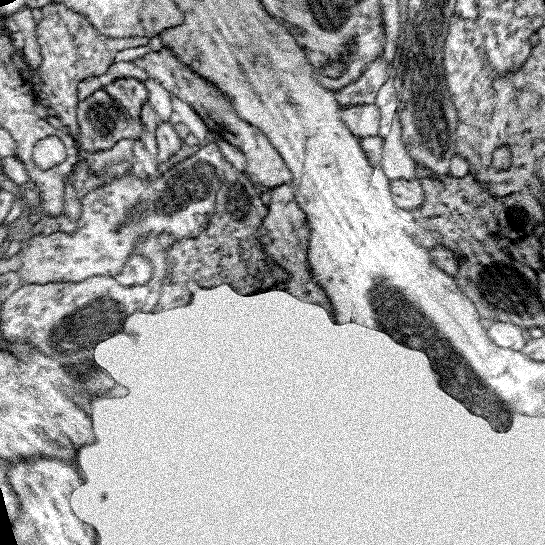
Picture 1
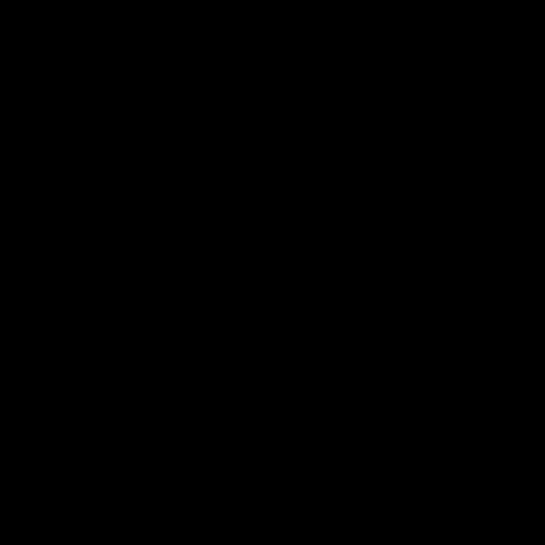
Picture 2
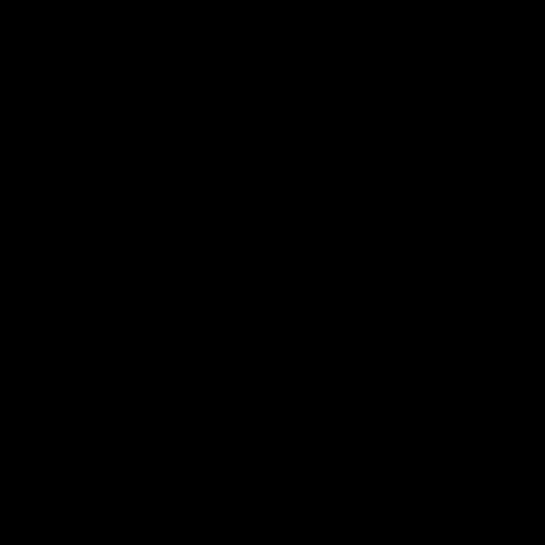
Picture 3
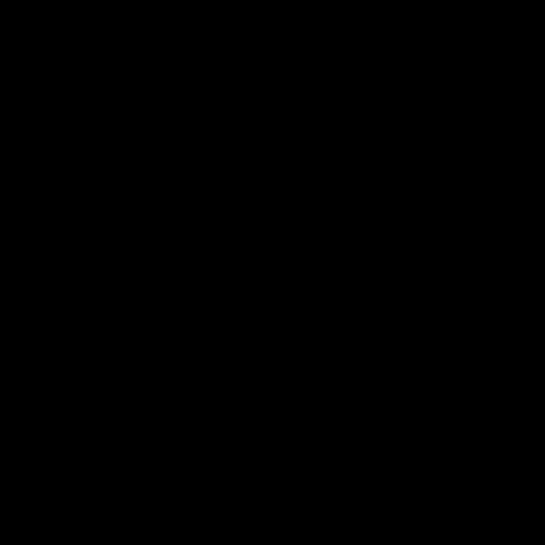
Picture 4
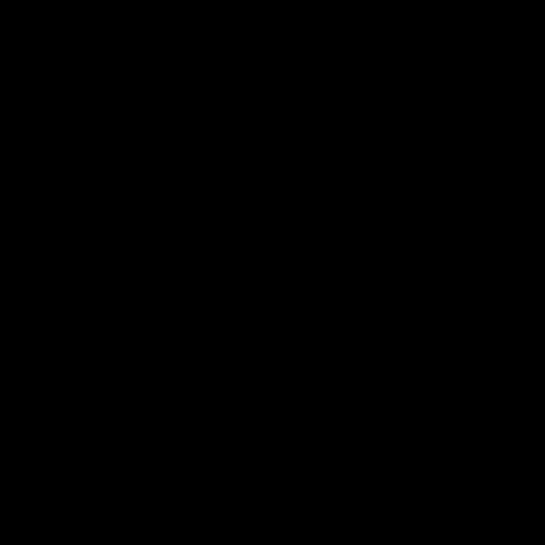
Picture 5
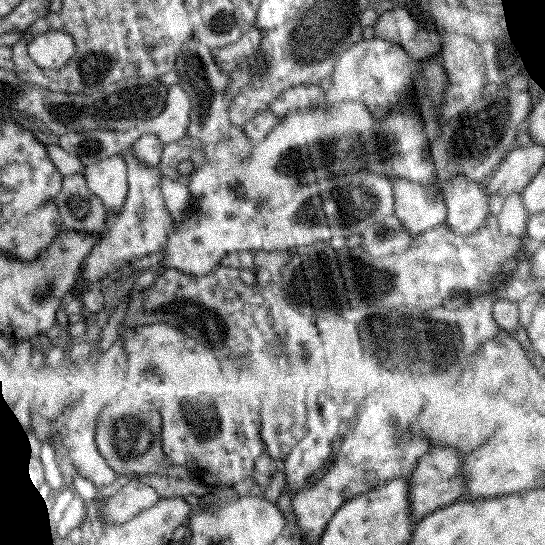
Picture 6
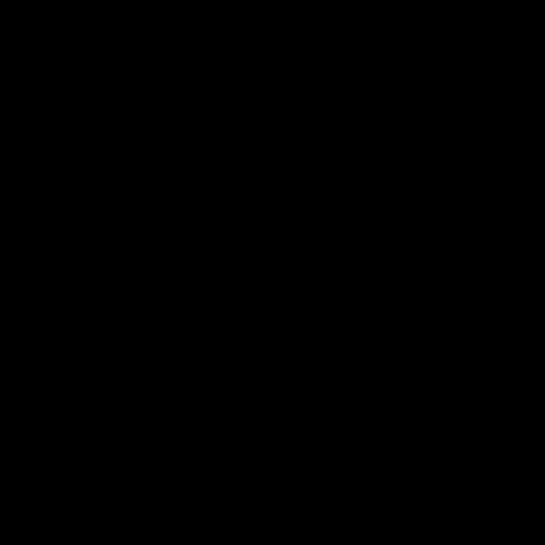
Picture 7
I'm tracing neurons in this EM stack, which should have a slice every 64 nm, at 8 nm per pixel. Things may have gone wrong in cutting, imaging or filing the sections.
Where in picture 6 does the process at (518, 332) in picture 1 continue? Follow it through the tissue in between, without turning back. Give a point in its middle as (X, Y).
(375, 72)

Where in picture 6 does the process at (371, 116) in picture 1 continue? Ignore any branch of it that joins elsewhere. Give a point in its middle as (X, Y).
(108, 178)

